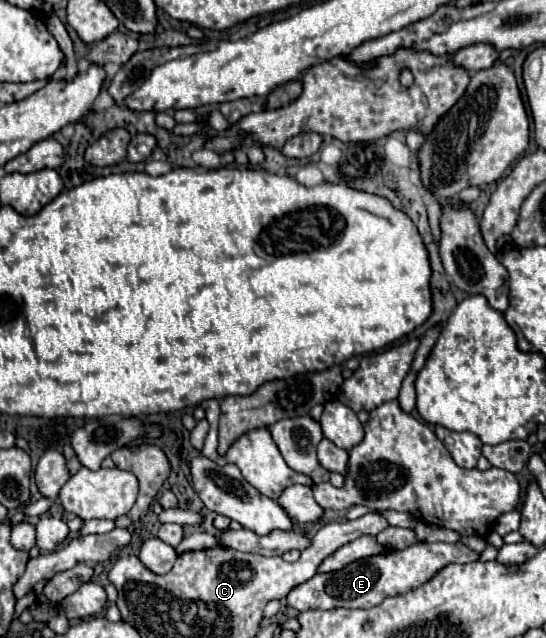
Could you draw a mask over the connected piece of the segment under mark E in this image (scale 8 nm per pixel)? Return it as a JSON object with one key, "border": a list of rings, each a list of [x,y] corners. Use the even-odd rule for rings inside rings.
{"border":[[[419,543],[403,551],[391,551],[389,555],[375,555],[369,559],[355,561],[341,571],[315,573],[309,581],[289,591],[287,603],[295,607],[297,611],[335,609],[335,607],[371,609],[379,605],[385,597],[395,597],[411,589],[417,589],[449,563],[469,563],[469,561],[477,561],[477,557],[479,555],[471,551],[469,547],[465,547],[463,543],[453,543],[453,545],[451,543]]]}

